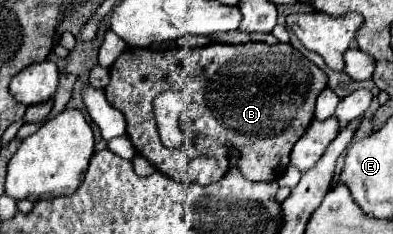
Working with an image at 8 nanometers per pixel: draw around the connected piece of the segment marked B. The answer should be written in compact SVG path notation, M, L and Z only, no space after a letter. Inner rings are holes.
M211 43L207 47L177 47L171 51L153 51L153 49L141 49L131 47L127 49L109 69L109 85L105 87L107 101L119 109L125 115L127 121L127 135L139 155L149 159L161 173L175 181L183 183L199 183L199 185L211 185L219 181L227 165L231 161L231 151L239 153L239 169L245 179L249 181L277 181L287 165L289 155L295 145L295 141L305 133L309 123L313 121L315 111L315 99L327 85L327 75L311 63L307 57L303 57L297 49L293 49L289 43L241 43L241 45L223 45L223 43ZM177 89L185 91L193 97L199 109L197 113L197 125L201 127L201 135L197 143L181 145L179 149L167 149L159 141L157 123L151 115L151 101L157 93Z

